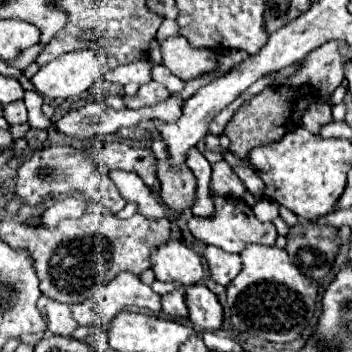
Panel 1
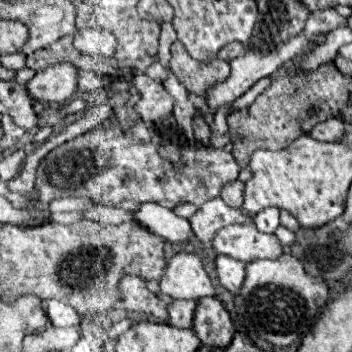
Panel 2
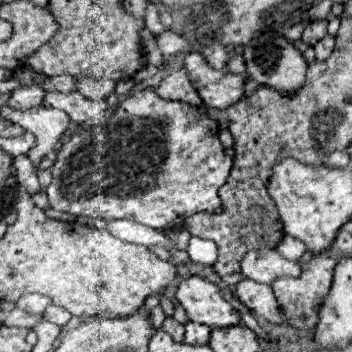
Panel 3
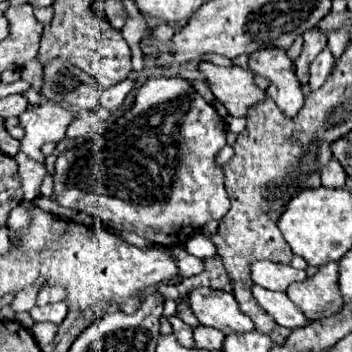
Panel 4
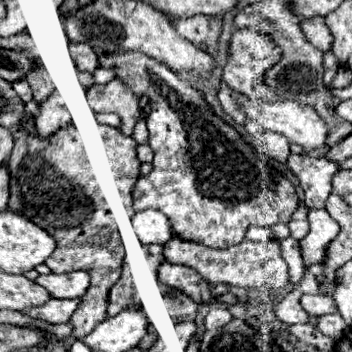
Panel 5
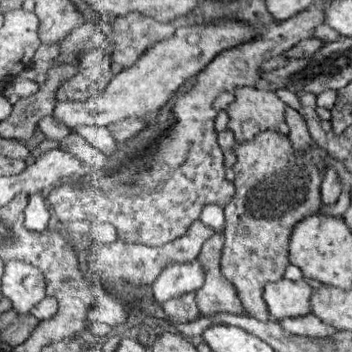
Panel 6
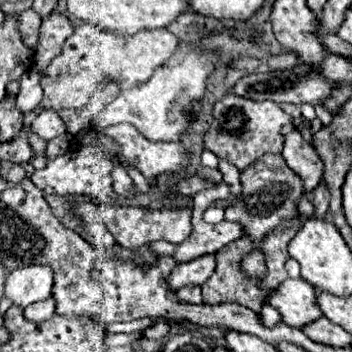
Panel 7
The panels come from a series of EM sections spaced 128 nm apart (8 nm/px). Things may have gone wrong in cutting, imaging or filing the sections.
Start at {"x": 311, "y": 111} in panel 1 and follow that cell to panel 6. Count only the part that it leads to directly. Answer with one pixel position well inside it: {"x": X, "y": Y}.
{"x": 331, "y": 187}

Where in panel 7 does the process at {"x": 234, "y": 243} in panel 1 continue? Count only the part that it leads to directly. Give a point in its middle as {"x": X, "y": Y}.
{"x": 297, "y": 301}

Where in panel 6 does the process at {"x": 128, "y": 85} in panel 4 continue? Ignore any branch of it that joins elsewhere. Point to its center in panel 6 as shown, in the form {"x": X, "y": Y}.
{"x": 124, "y": 131}

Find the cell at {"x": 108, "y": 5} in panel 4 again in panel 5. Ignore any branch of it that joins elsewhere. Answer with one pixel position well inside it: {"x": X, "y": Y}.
{"x": 299, "y": 75}

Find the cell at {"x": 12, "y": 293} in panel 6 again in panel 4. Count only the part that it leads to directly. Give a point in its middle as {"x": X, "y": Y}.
{"x": 2, "y": 241}

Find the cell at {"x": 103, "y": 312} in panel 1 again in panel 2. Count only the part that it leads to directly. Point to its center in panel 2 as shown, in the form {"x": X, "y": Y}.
{"x": 138, "y": 299}

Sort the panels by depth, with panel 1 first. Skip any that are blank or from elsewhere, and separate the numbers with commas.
1, 2, 3, 4, 5, 6, 7

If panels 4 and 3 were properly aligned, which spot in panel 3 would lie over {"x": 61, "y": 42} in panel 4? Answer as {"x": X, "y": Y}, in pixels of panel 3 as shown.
{"x": 60, "y": 39}

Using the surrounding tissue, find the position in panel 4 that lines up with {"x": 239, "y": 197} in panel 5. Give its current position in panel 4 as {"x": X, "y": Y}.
{"x": 128, "y": 197}

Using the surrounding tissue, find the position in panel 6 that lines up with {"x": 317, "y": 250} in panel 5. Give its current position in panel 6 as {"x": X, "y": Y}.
{"x": 38, "y": 248}

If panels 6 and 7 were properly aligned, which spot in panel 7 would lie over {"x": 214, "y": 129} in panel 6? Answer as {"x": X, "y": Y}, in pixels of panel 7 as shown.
{"x": 209, "y": 137}

